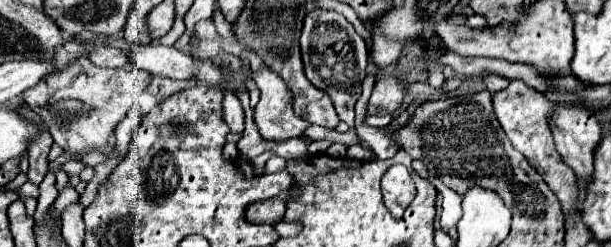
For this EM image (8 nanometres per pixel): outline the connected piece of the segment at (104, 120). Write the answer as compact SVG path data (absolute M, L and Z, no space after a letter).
M81 57L75 63L71 63L67 69L55 71L53 75L45 77L41 83L37 83L37 87L23 93L23 97L25 97L25 103L35 111L37 111L37 107L43 107L45 103L55 103L59 99L81 99L93 107L91 115L71 119L71 123L67 125L67 131L59 131L57 123L53 121L53 117L49 113L43 115L53 141L65 153L75 155L75 159L79 159L79 155L91 153L95 149L101 151L107 145L111 145L109 139L111 139L117 123L123 121L127 111L137 103L137 97L147 83L149 83L149 73L135 67L133 63L127 63L121 69L101 69L101 67L95 67L87 57Z

